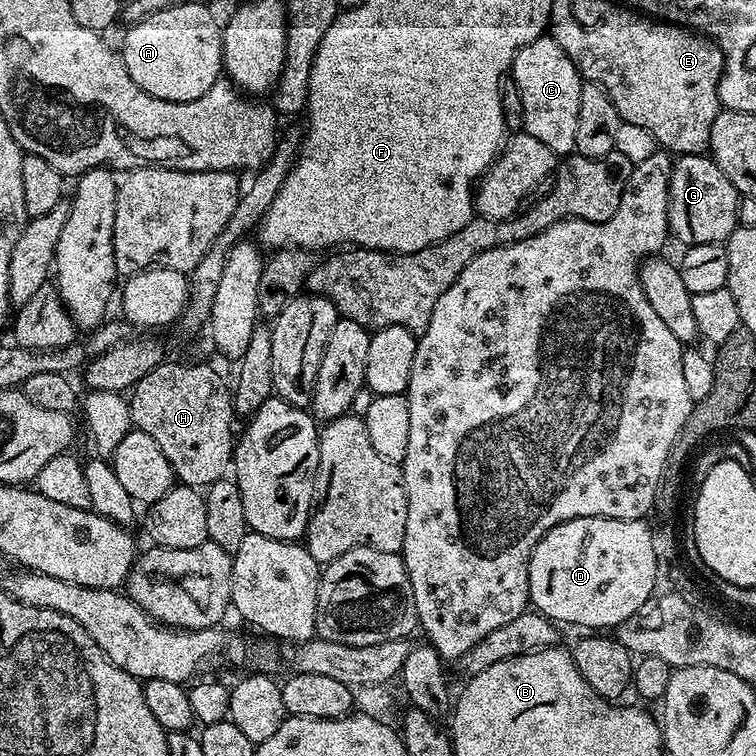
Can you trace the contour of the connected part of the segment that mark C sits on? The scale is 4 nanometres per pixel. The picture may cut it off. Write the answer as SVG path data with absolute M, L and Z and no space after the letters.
M552 35L540 36L516 51L516 57L512 59L510 80L516 83L516 92L520 95L523 131L538 138L538 142L550 146L557 157L573 155L578 138L578 94L582 77L574 62L570 62L566 50L554 42Z

